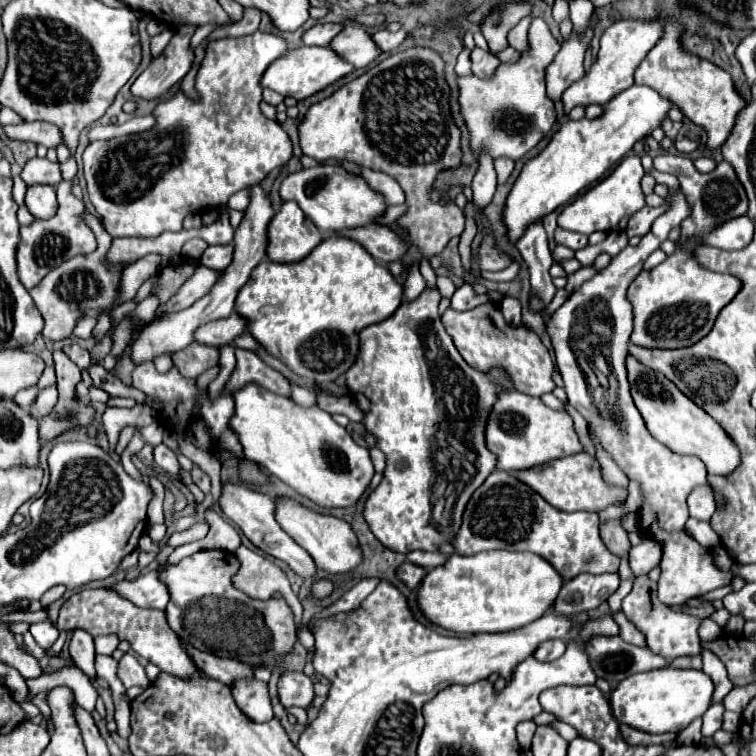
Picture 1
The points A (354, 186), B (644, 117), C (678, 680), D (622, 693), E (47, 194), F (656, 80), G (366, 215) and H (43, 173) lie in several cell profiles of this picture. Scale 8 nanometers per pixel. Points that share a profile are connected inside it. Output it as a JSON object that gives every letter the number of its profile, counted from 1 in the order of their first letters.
{"A":1,"B":2,"C":3,"D":3,"E":4,"F":5,"G":1,"H":6}

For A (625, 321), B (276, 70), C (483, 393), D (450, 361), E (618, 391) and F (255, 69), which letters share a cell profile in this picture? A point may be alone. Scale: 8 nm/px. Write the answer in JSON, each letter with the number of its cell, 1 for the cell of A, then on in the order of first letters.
{"A":1,"B":2,"C":3,"D":3,"E":1,"F":4}

